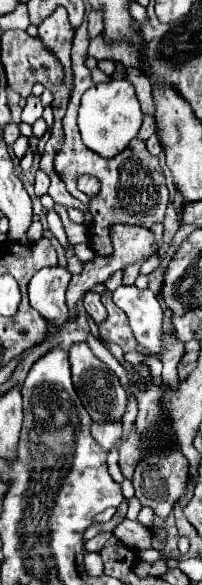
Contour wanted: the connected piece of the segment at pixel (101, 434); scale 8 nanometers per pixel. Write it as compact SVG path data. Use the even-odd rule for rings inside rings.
M93 423L91 433L97 443L109 451L117 439L121 439L121 423Z

